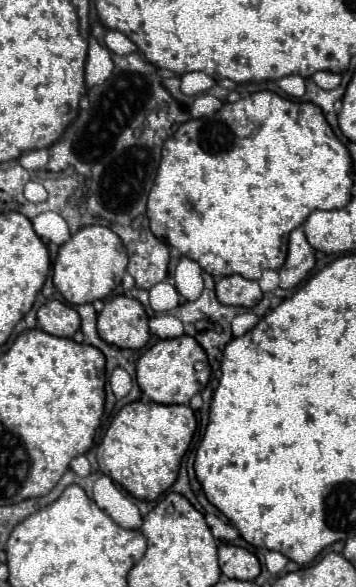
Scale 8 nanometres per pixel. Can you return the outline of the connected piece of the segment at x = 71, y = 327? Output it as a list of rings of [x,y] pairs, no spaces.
[[[61,301],[45,303],[37,311],[37,323],[45,333],[55,337],[73,337],[81,327],[79,313]]]

